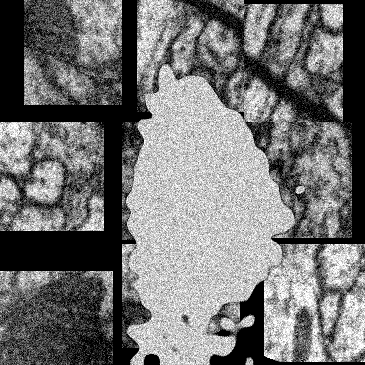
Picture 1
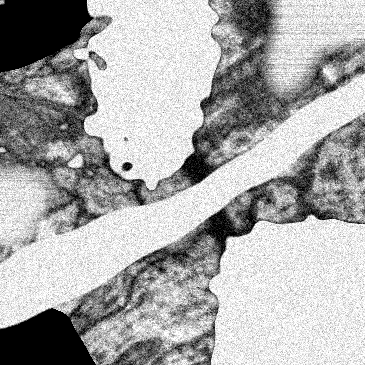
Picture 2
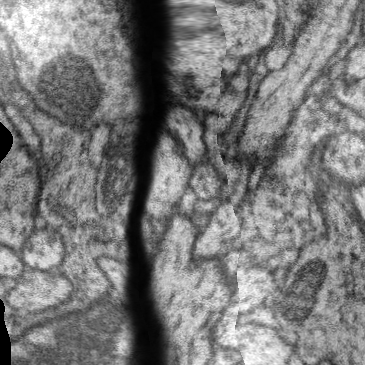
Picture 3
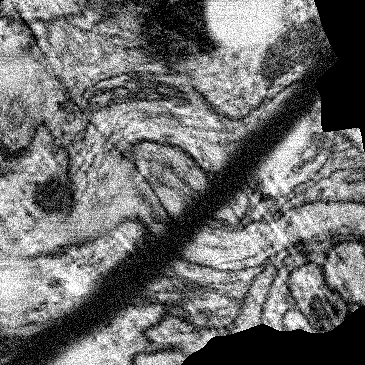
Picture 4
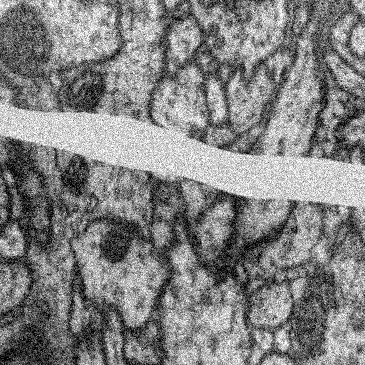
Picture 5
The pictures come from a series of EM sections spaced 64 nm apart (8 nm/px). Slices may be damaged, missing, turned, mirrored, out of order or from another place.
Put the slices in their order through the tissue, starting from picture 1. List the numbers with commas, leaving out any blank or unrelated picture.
1, 2, 3, 4, 5

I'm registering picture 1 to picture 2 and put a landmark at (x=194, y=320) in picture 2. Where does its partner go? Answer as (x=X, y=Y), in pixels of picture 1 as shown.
(x=301, y=277)

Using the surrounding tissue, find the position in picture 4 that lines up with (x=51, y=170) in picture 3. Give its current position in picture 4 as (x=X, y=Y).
(x=87, y=33)

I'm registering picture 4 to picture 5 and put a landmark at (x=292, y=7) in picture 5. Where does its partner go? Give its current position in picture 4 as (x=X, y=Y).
(x=298, y=193)

